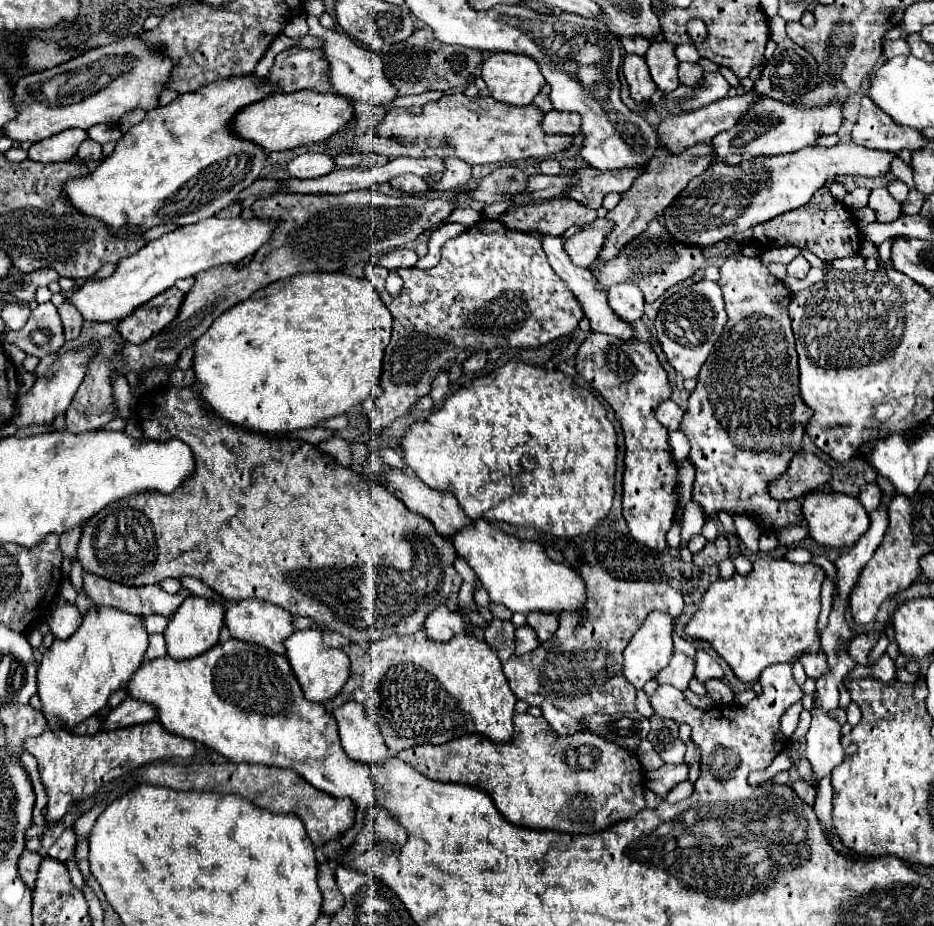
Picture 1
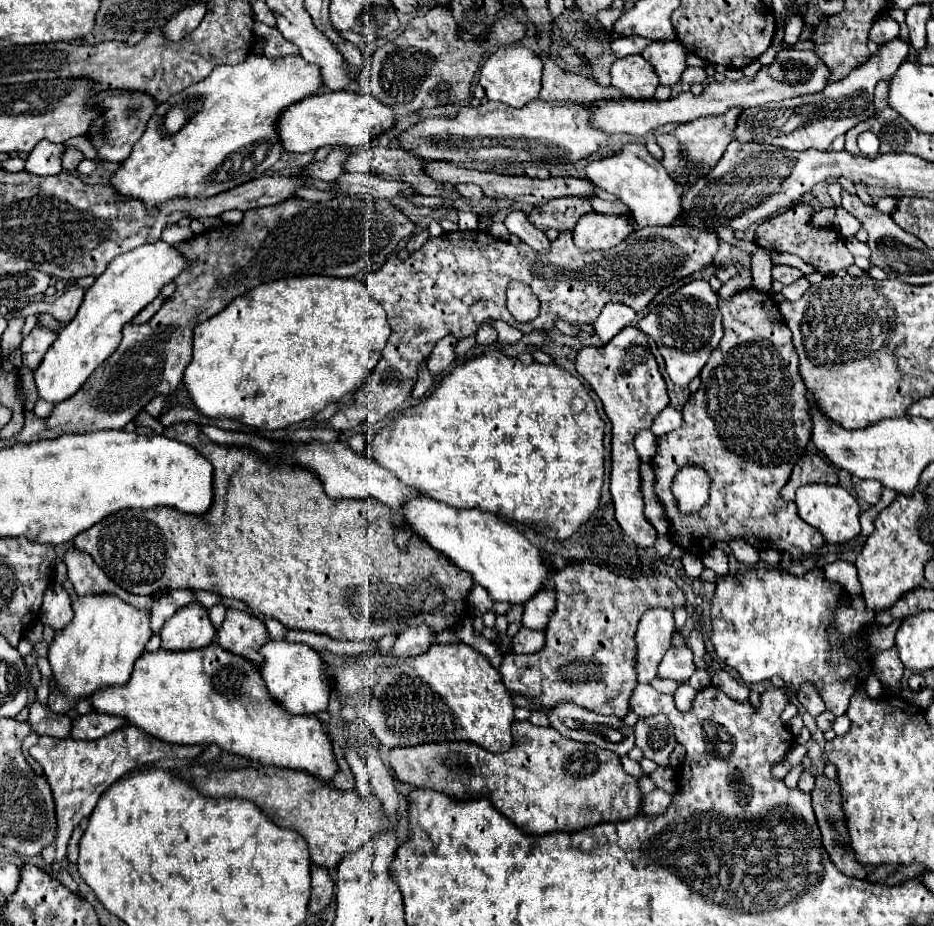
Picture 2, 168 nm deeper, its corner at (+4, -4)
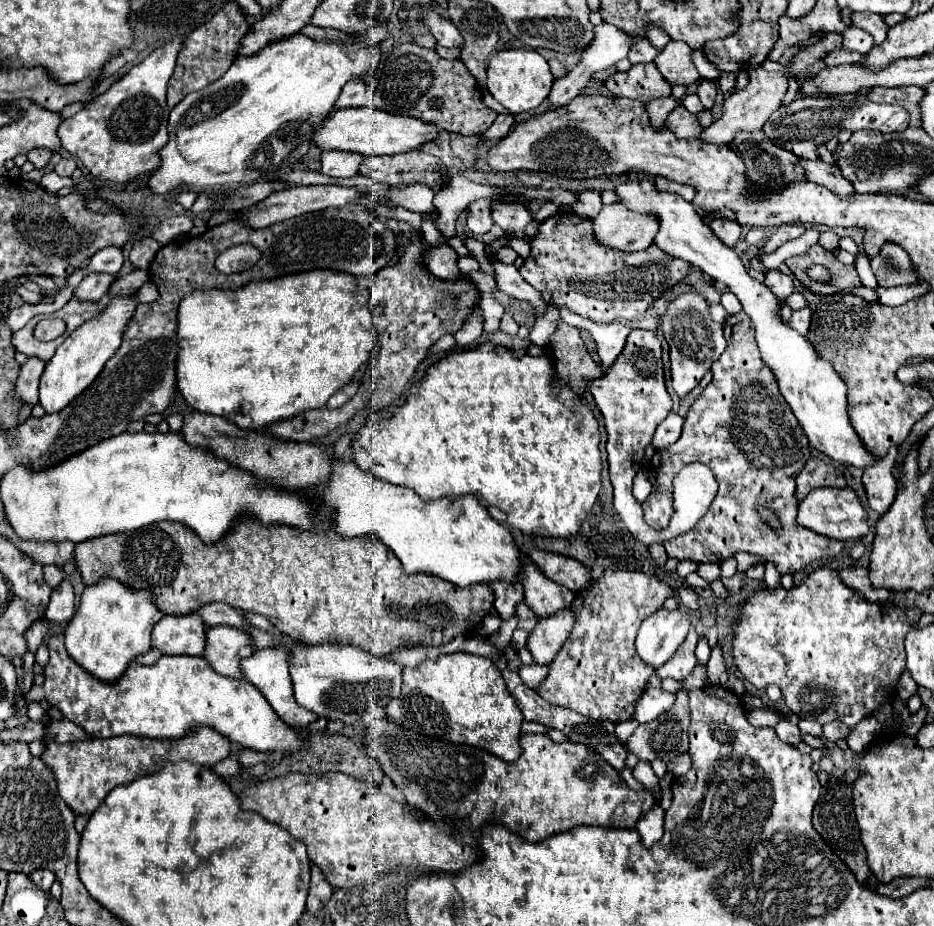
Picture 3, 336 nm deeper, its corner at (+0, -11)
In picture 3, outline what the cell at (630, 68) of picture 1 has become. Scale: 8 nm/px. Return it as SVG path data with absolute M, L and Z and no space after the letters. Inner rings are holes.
M653 62L631 66L627 72L615 72L605 80L607 90L619 98L649 102L671 94L671 84L663 80Z

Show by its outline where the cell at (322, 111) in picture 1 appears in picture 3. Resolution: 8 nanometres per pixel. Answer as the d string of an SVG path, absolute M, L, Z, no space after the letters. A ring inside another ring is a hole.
M347 108L331 112L321 128L313 134L313 144L323 150L351 150L363 156L371 154L403 154L411 150L419 150L425 142L433 142L439 138L439 128L431 124L423 124L423 120L415 120L409 116L395 116L389 112L379 112L375 108Z

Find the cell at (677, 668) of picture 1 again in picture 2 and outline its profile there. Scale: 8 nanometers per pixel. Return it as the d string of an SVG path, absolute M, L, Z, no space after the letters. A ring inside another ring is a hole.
M669 649L659 665L657 677L673 679L677 683L687 683L689 677L695 673L693 653L689 649Z

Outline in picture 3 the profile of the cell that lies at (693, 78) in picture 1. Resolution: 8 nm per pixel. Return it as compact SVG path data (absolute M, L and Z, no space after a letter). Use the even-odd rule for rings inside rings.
M701 80L697 86L697 94L703 102L703 106L709 110L715 104L715 96L717 96L717 82L715 80Z

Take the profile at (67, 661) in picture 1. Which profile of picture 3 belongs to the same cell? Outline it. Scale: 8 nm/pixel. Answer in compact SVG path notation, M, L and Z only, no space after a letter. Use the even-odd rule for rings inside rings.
M99 580L81 594L77 612L65 628L65 646L69 656L89 674L103 682L115 682L131 660L151 650L151 630L161 618L163 612L153 604L151 592L131 592L119 580Z

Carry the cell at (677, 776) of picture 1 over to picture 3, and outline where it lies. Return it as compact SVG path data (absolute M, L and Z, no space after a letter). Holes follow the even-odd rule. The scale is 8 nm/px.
M653 806L649 812L645 812L639 818L639 824L635 826L635 830L641 836L641 844L645 848L651 848L655 842L661 840L663 836L663 808L661 806Z

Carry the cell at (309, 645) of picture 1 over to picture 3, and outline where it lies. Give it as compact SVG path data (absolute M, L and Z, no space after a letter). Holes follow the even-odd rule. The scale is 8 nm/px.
M257 650L253 652L249 658L243 658L241 660L241 668L243 668L243 678L247 682L251 682L265 698L267 702L271 704L271 708L277 712L277 716L291 728L305 728L307 724L315 722L317 718L313 716L313 712L307 712L305 708L301 708L299 704L295 704L295 698L293 698L293 692L291 692L291 676L289 676L289 658L287 658L287 652L283 650Z

